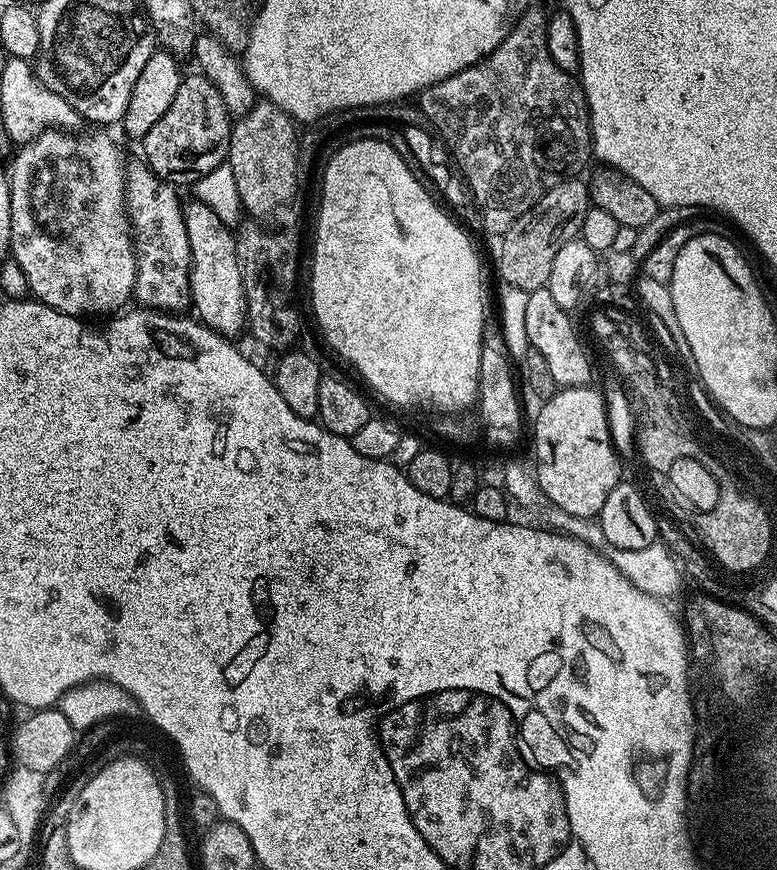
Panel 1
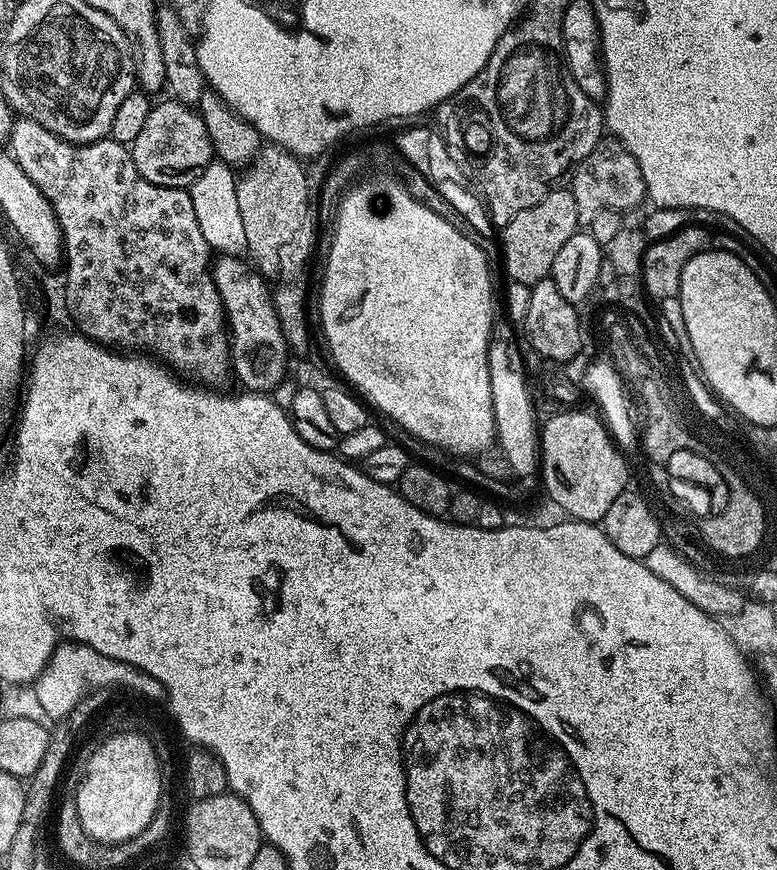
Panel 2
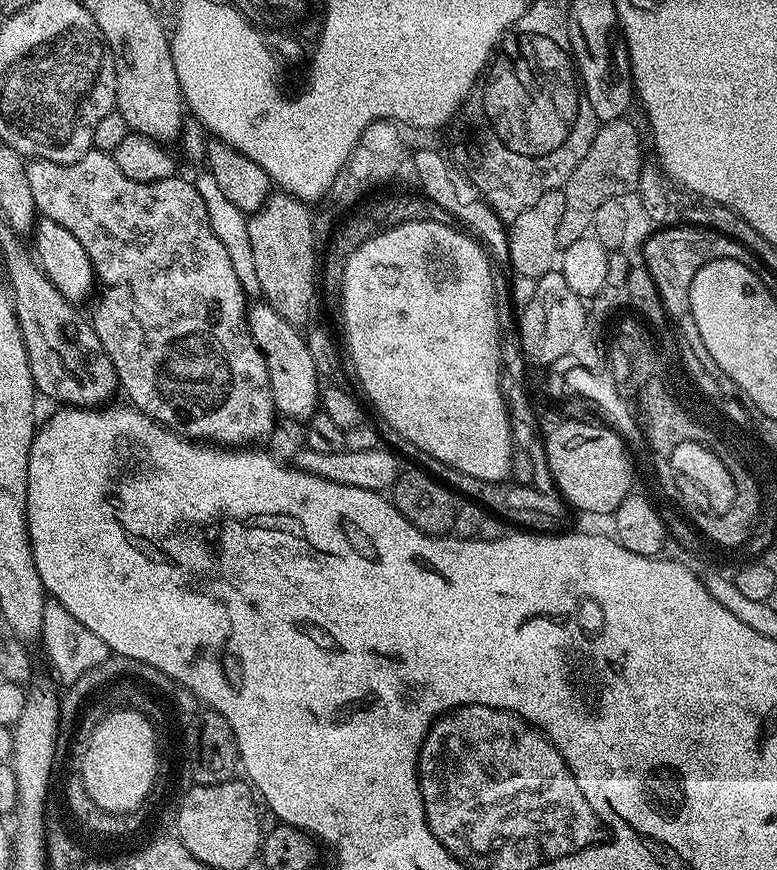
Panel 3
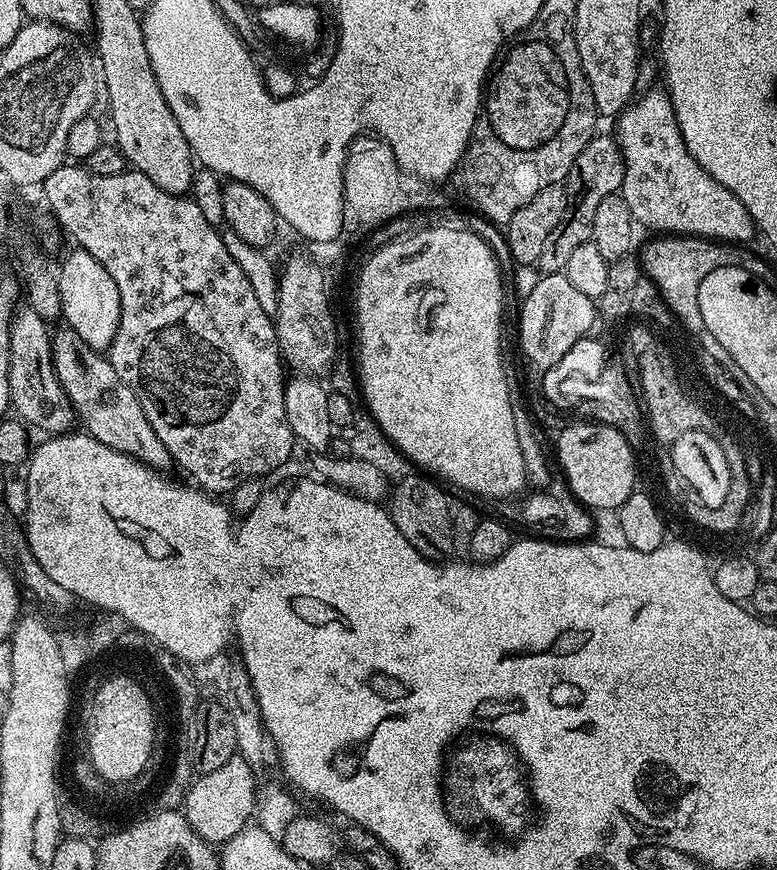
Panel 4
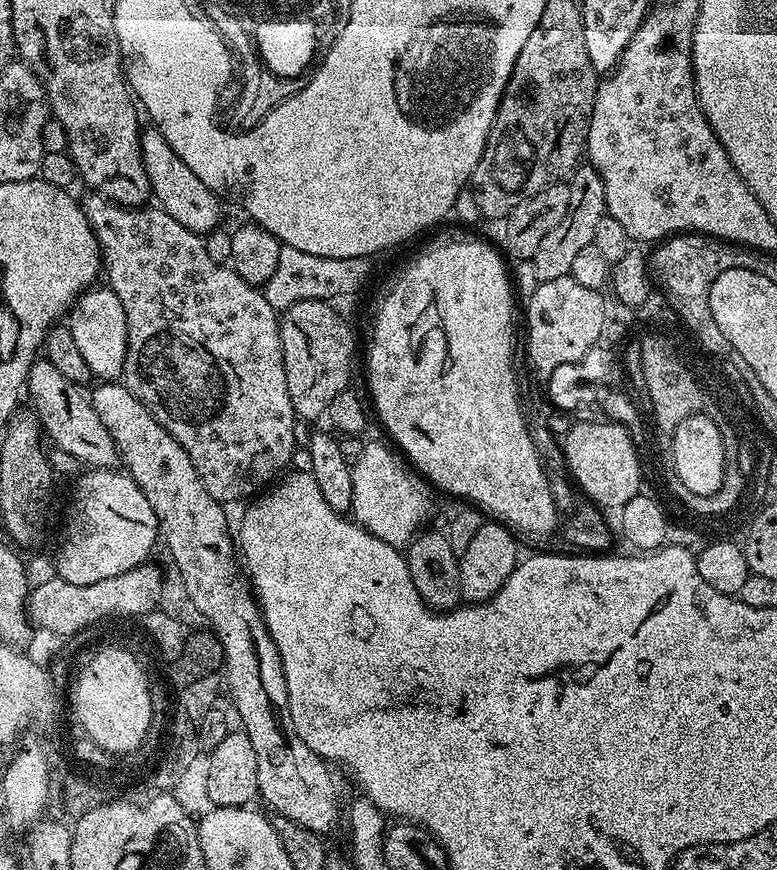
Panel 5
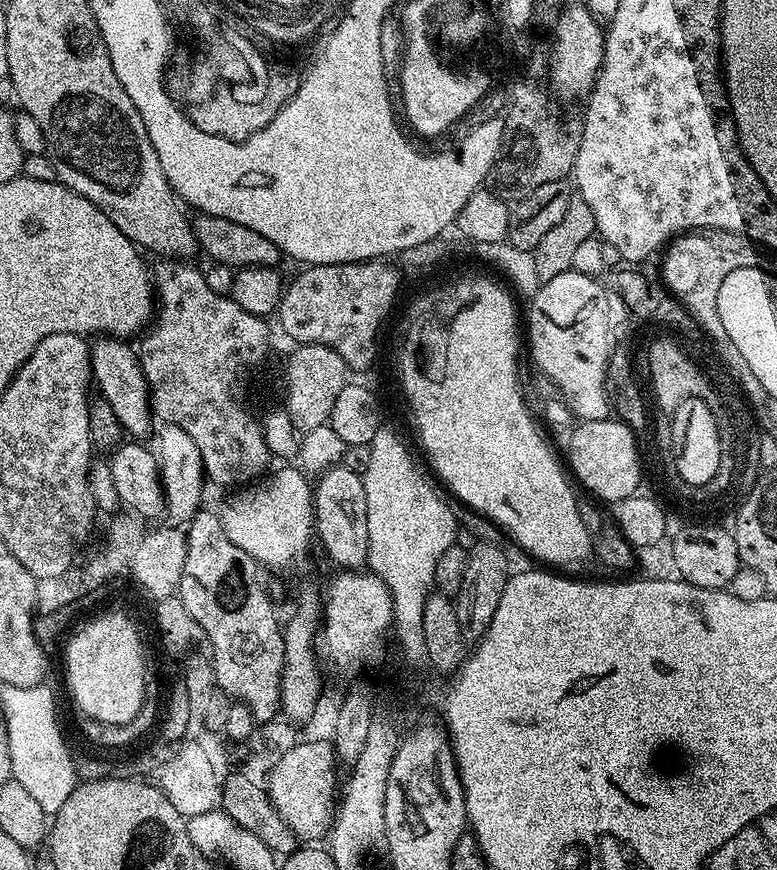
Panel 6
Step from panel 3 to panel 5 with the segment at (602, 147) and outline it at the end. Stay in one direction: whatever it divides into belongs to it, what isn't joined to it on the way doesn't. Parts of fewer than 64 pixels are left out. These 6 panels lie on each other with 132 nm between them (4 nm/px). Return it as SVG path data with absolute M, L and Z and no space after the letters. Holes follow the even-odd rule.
M581 163L567 181L567 186L570 190L570 206L566 206L566 218L562 218L562 222L558 222L558 226L554 226L554 230L550 230L546 238L542 238L542 243L539 244L538 250L534 250L530 261L534 266L537 281L542 284L554 282L554 278L571 276L576 255L584 247L594 244L598 222L602 222L606 214L604 183L591 163Z

